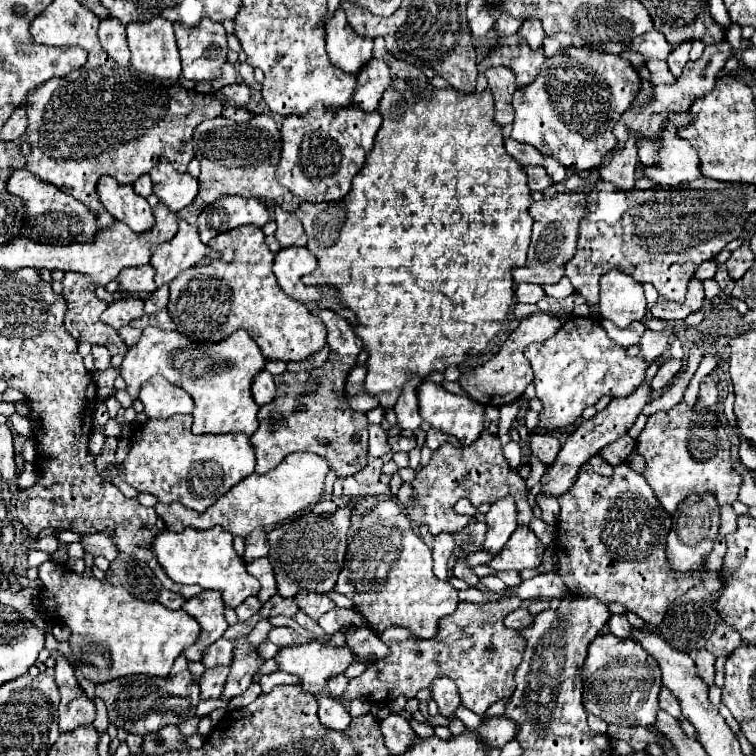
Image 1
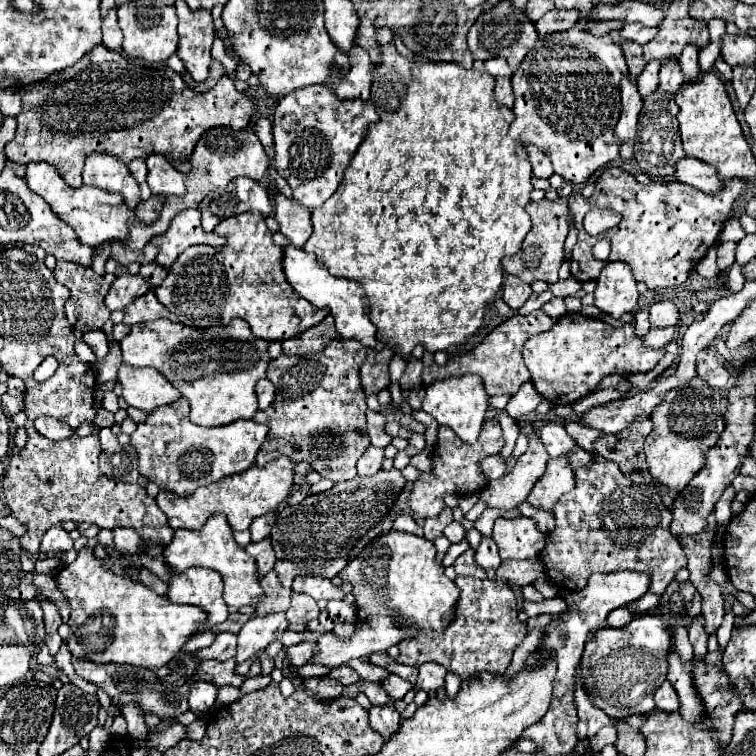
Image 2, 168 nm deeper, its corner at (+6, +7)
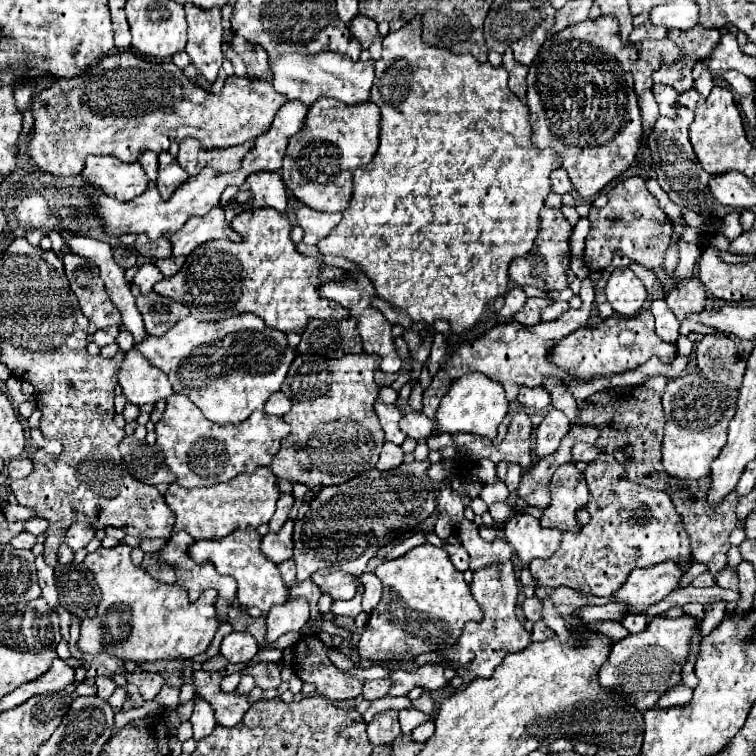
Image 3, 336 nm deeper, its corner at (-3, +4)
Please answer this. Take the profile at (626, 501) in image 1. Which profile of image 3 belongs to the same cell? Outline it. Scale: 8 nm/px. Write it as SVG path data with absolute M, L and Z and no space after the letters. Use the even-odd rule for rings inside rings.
M602 453L600 459L588 463L584 471L584 479L590 489L590 501L586 505L590 511L590 523L584 525L580 533L564 531L560 547L552 557L536 559L530 563L530 571L536 577L538 585L546 585L546 587L566 585L598 597L610 597L626 581L628 573L634 567L652 567L662 561L676 561L684 571L690 569L692 555L690 555L688 533L684 531L680 515L676 513L670 497L664 491L652 491L648 487L630 483L622 475L624 475L624 467L614 457L608 457L606 453Z

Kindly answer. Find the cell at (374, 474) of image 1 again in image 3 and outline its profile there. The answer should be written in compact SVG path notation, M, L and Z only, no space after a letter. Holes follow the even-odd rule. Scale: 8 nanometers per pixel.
M384 443L382 453L380 453L380 459L376 463L376 469L380 469L380 471L394 469L394 467L398 467L402 463L402 457L404 457L404 453L402 453L402 449L398 445Z

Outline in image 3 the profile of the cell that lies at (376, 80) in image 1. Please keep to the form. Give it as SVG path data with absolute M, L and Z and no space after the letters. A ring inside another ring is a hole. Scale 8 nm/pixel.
M362 51L356 63L350 61L350 57L336 53L318 53L316 57L296 57L294 53L270 61L270 69L274 89L284 95L286 101L302 101L304 105L312 105L318 97L334 97L346 105L364 103L368 101L374 83L374 59L368 51Z

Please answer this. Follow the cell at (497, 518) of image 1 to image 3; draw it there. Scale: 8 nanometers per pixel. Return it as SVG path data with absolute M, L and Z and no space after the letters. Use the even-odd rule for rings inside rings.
M552 409L536 427L536 459L540 461L552 455L558 449L562 437L568 433L568 429L570 425L564 413L560 413L558 409Z

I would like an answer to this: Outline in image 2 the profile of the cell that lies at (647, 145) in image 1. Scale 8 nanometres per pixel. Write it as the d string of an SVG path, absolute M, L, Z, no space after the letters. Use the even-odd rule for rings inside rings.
M665 64L661 68L659 74L659 88L655 94L651 94L649 98L645 98L641 116L639 116L639 130L635 136L635 160L639 164L639 168L645 174L657 176L657 178L665 178L665 176L673 176L675 174L675 162L679 162L679 158L685 158L683 146L681 146L681 136L679 136L679 124L677 124L677 112L679 106L675 104L675 94L679 92L681 84L683 84L683 74L679 64Z

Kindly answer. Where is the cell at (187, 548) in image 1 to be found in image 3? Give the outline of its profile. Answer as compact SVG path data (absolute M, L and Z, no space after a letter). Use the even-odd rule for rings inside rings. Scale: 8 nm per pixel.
M236 529L234 533L222 537L222 539L204 539L190 545L188 555L194 563L202 565L206 561L214 563L218 573L232 575L238 581L238 603L242 607L258 607L260 611L270 611L272 605L282 605L288 601L290 591L282 583L280 571L274 561L266 559L260 553L260 535L252 529Z

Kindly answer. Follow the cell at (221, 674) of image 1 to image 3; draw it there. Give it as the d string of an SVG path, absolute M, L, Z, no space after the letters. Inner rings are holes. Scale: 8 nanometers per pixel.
M194 697L194 711L192 711L190 723L194 727L194 739L196 741L204 739L206 735L210 735L214 731L214 727L216 727L214 709L204 697Z

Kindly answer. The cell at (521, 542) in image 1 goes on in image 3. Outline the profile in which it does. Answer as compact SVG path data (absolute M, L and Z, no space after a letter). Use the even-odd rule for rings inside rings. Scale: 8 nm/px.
M522 513L506 521L504 539L512 545L512 549L524 563L530 563L538 557L550 557L558 549L560 531L546 529L536 517Z

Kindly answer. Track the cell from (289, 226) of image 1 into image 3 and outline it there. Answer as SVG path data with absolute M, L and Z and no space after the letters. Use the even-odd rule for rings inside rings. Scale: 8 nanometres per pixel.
M306 205L296 211L296 221L304 229L304 243L316 245L322 237L334 229L334 225L342 219L342 213L320 213L314 209L308 209Z

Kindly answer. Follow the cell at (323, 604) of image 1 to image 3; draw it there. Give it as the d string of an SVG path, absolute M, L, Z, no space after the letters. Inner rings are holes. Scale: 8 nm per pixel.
M316 571L310 577L322 593L330 595L332 599L352 599L356 593L356 581L352 581L352 577L348 577L348 573L340 573L340 571Z

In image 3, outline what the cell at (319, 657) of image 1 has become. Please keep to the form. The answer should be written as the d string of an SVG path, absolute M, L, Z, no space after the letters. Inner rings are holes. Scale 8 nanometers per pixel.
M432 543L418 545L398 559L384 561L374 569L374 575L382 581L384 591L378 607L370 613L370 625L356 645L360 659L372 663L410 661L420 653L454 645L466 621L482 619L462 573L452 565L448 553Z

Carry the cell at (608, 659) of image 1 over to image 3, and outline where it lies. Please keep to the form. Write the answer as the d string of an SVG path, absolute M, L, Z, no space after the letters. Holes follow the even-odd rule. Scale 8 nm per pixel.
M660 615L652 617L652 621L642 633L628 635L616 641L598 673L602 689L618 691L638 711L654 709L660 695L680 683L680 669L686 663L690 637L696 625L696 619L690 615L682 615L676 619Z

